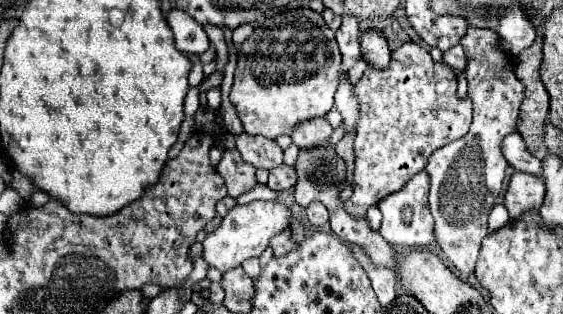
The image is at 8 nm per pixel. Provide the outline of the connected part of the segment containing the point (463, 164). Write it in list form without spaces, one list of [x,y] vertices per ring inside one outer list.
[[[469,26],[461,45],[467,53],[465,77],[469,81],[469,99],[473,103],[471,129],[459,141],[437,149],[427,163],[431,181],[429,209],[435,219],[435,239],[445,257],[459,273],[471,275],[479,257],[481,241],[489,233],[487,219],[501,193],[507,161],[501,153],[501,141],[517,127],[523,85],[517,81],[509,57],[499,49],[499,37],[491,29]]]

